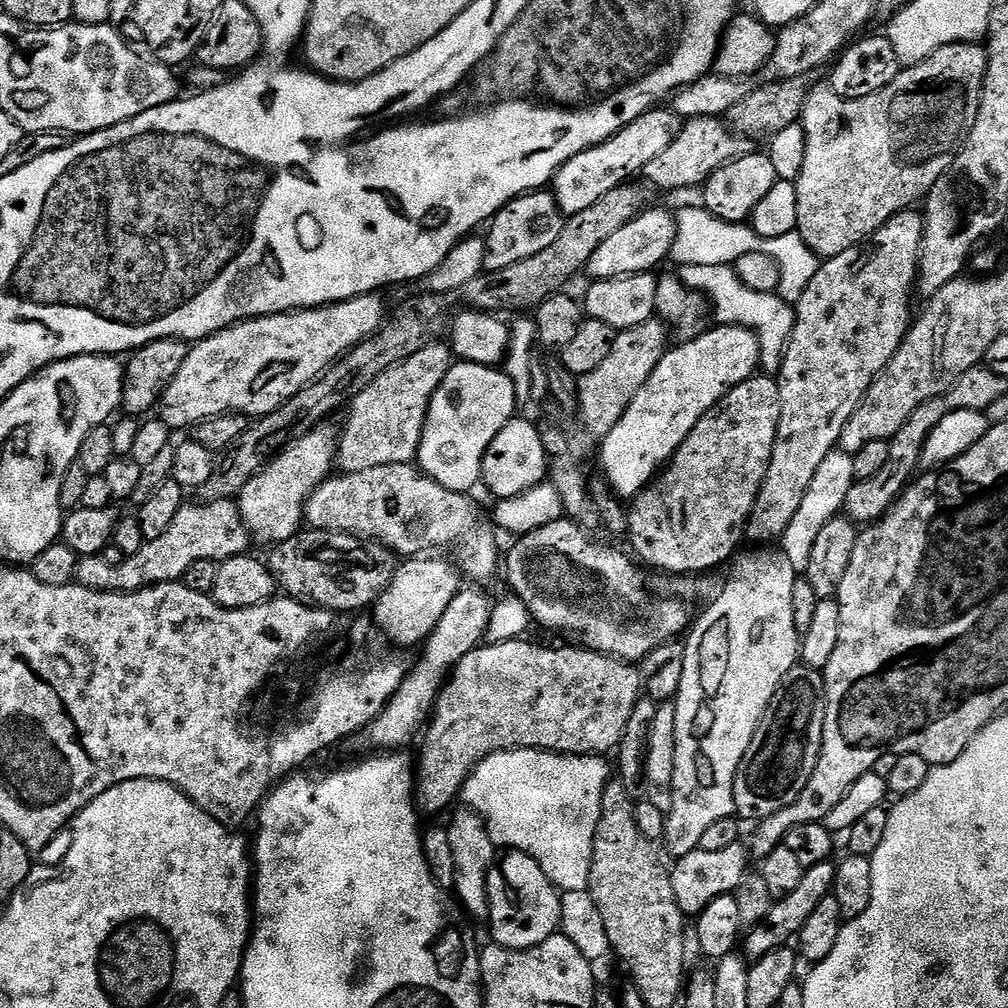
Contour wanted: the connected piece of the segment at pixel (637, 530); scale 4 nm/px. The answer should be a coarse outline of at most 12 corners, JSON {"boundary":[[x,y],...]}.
{"boundary":[[780,385],[731,388],[631,501],[650,567],[731,561],[766,478]]}

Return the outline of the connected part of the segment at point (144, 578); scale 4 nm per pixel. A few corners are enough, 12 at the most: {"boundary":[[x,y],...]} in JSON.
{"boundary":[[235,499],[186,502],[170,530],[110,566],[81,556],[75,583],[139,592],[194,562],[249,551]]}

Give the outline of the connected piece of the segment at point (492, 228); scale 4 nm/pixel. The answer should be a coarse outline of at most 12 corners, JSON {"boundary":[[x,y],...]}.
{"boundary":[[548,190],[511,200],[487,225],[484,267],[542,254],[565,217]]}

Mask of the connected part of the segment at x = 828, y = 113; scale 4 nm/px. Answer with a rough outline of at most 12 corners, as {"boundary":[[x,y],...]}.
{"boundary":[[947,44],[878,94],[813,87],[796,231],[864,243],[949,175],[988,69]]}

